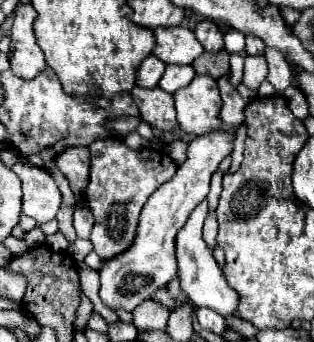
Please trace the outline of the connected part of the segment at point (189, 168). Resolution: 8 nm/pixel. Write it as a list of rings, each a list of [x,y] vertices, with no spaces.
[[[230,75],[218,79],[218,89],[222,97],[220,127],[216,127],[216,131],[208,131],[208,135],[198,135],[188,143],[186,161],[178,167],[174,179],[160,185],[142,207],[134,245],[116,259],[106,261],[106,265],[100,269],[100,299],[106,307],[134,311],[142,301],[150,299],[156,289],[166,287],[176,277],[174,237],[182,229],[194,207],[206,199],[210,189],[210,177],[218,169],[218,165],[232,153],[232,133],[236,131],[238,123],[244,121],[246,103],[238,95],[236,87],[230,85]]]

